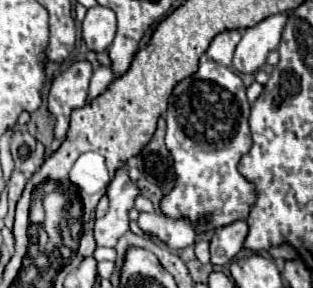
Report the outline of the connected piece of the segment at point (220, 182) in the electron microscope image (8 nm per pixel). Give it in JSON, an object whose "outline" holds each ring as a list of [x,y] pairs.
{"outline":[[[215,61],[199,63],[199,69],[173,89],[165,115],[165,145],[173,155],[175,185],[161,197],[163,215],[189,219],[197,233],[249,217],[257,201],[255,185],[237,171],[241,157],[253,143],[247,119],[249,101],[241,77]]]}

